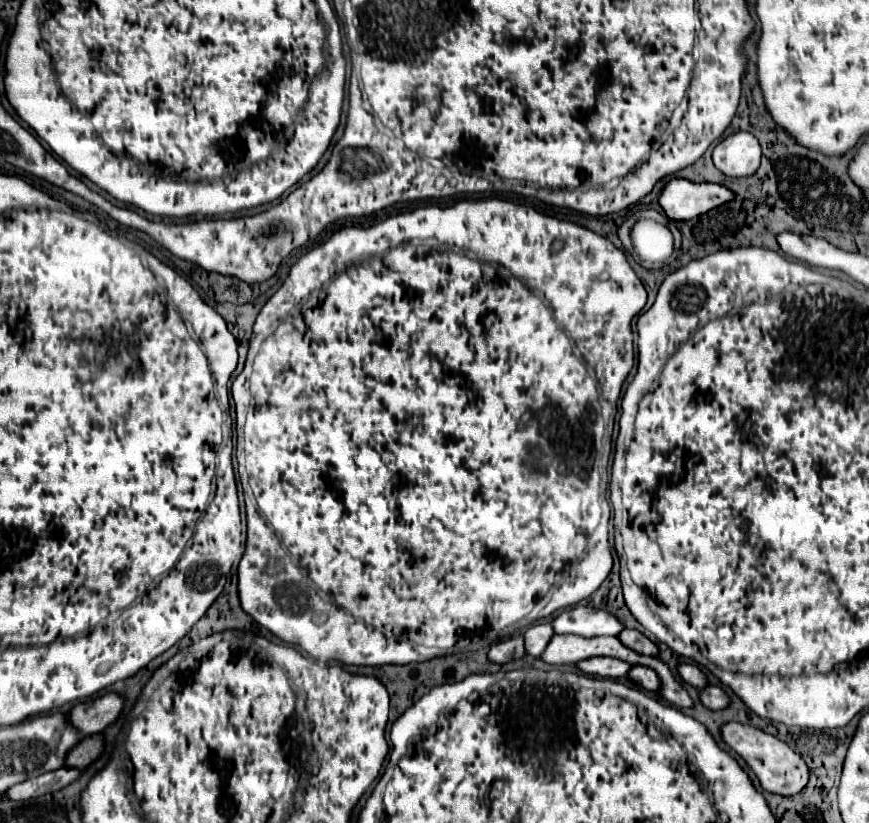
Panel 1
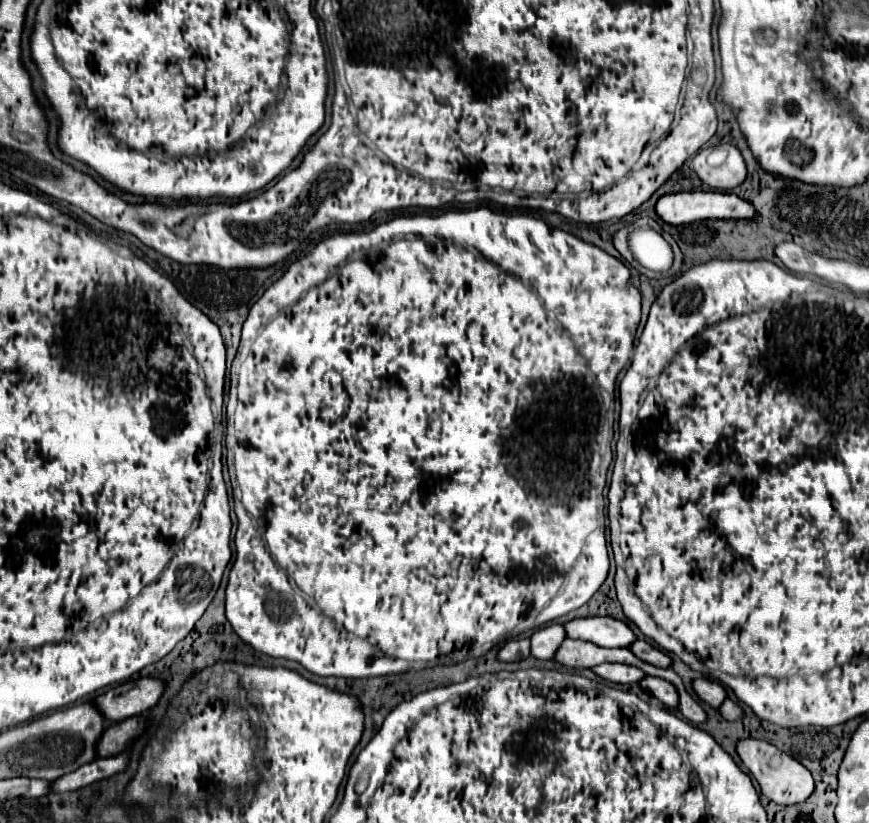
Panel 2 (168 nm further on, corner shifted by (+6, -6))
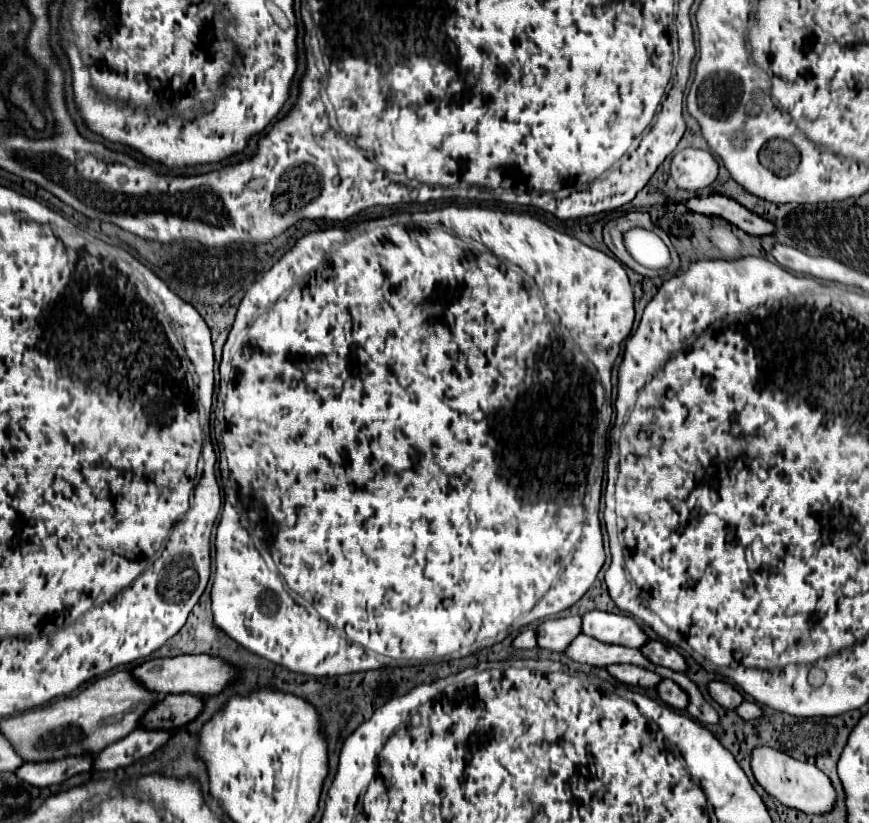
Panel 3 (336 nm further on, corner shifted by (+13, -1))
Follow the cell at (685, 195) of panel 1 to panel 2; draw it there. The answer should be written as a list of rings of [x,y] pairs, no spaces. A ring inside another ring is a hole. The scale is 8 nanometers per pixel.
[[[681,192],[661,196],[657,216],[667,224],[679,226],[695,220],[751,220],[755,208],[731,192]]]

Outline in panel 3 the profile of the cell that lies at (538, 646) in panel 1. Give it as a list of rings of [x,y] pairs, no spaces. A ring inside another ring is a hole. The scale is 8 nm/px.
[[[562,617],[562,619],[546,619],[538,625],[538,647],[548,651],[564,651],[572,637],[580,633],[582,617]]]

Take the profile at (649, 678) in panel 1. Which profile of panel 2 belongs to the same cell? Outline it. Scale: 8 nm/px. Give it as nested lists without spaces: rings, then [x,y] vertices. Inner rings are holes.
[[[647,676],[641,680],[641,688],[649,690],[657,700],[661,700],[667,708],[677,708],[679,706],[679,694],[675,690],[675,686],[667,680],[661,680],[661,678],[653,678],[653,676]]]

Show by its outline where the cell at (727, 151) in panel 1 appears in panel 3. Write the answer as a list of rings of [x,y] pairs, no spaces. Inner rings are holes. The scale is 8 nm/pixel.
[[[704,149],[678,151],[670,165],[672,181],[686,191],[698,191],[718,179],[720,163],[714,153]]]

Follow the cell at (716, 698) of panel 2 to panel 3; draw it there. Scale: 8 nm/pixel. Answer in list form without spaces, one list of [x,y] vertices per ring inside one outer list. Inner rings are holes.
[[[710,681],[708,683],[708,693],[724,709],[734,709],[736,705],[742,703],[742,695],[726,681]]]

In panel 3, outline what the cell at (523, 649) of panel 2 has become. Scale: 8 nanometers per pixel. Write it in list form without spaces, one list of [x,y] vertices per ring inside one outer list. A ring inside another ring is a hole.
[[[524,629],[522,633],[516,635],[516,639],[512,641],[512,645],[514,645],[516,649],[534,649],[534,647],[536,647],[536,631]]]

